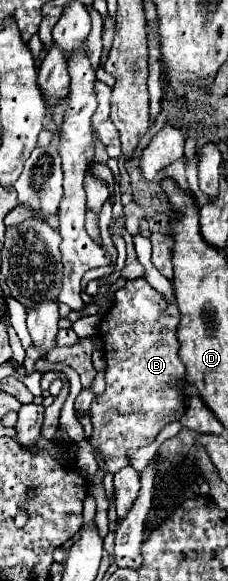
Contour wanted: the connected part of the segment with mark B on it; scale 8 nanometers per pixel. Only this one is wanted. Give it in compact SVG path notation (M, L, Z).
M143 276L135 280L127 280L123 288L115 292L115 304L107 310L105 318L99 324L99 332L105 342L105 392L93 400L91 404L91 422L93 422L93 436L91 444L101 452L107 464L107 472L117 472L129 464L127 450L149 446L159 430L173 420L179 420L185 414L187 398L185 398L185 366L177 356L179 342L177 342L177 324L179 324L179 310L175 302L169 302L163 294L159 294Z

